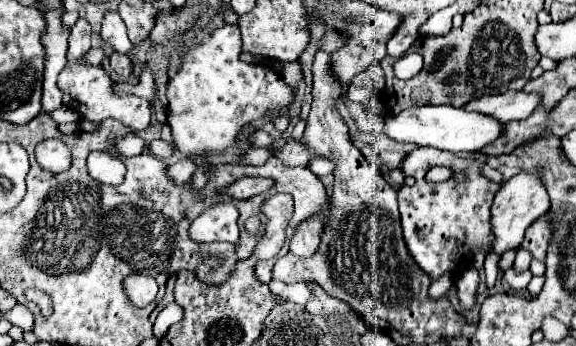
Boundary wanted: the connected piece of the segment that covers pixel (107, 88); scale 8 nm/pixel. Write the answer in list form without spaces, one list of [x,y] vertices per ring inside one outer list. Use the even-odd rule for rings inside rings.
[[[77,19],[77,23],[71,29],[71,37],[69,37],[69,49],[67,49],[67,67],[61,71],[59,75],[59,89],[63,91],[63,105],[67,105],[69,109],[77,111],[81,117],[101,123],[105,119],[117,119],[123,125],[131,127],[133,133],[135,131],[145,131],[149,127],[149,119],[151,119],[151,107],[145,99],[139,97],[117,97],[113,91],[115,79],[109,75],[109,71],[101,65],[93,67],[93,65],[85,65],[85,53],[91,49],[91,25],[85,19]]]

